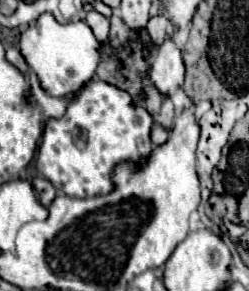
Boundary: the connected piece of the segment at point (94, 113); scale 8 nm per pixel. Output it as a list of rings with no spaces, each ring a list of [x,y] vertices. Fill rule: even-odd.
[[[89,81],[81,87],[79,93],[73,95],[63,117],[47,119],[39,153],[35,159],[37,171],[43,173],[57,189],[61,189],[69,197],[107,195],[113,191],[113,171],[117,165],[127,161],[141,165],[149,159],[153,151],[151,127],[153,127],[153,117],[149,115],[145,105],[137,103],[135,97],[131,97],[127,91],[121,91],[119,87],[105,81],[93,81],[93,83]]]

